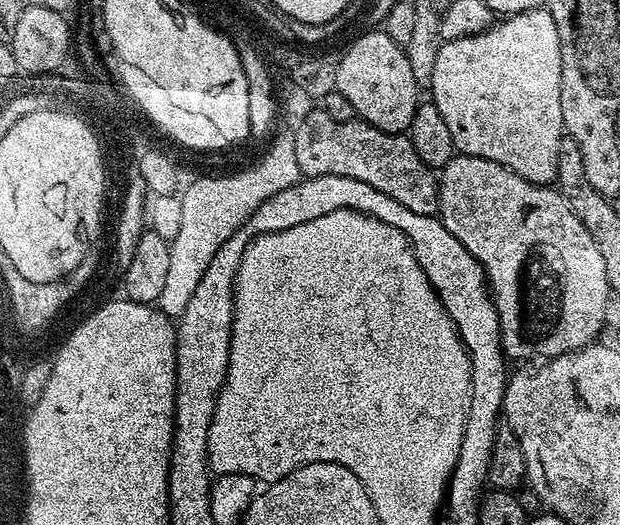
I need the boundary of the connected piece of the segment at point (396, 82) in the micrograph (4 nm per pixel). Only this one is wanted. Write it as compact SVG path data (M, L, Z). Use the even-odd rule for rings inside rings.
M381 30L359 40L359 44L349 46L349 54L338 67L335 91L349 98L358 119L386 132L406 133L421 103L421 85L413 78L404 45L393 42L393 38Z

